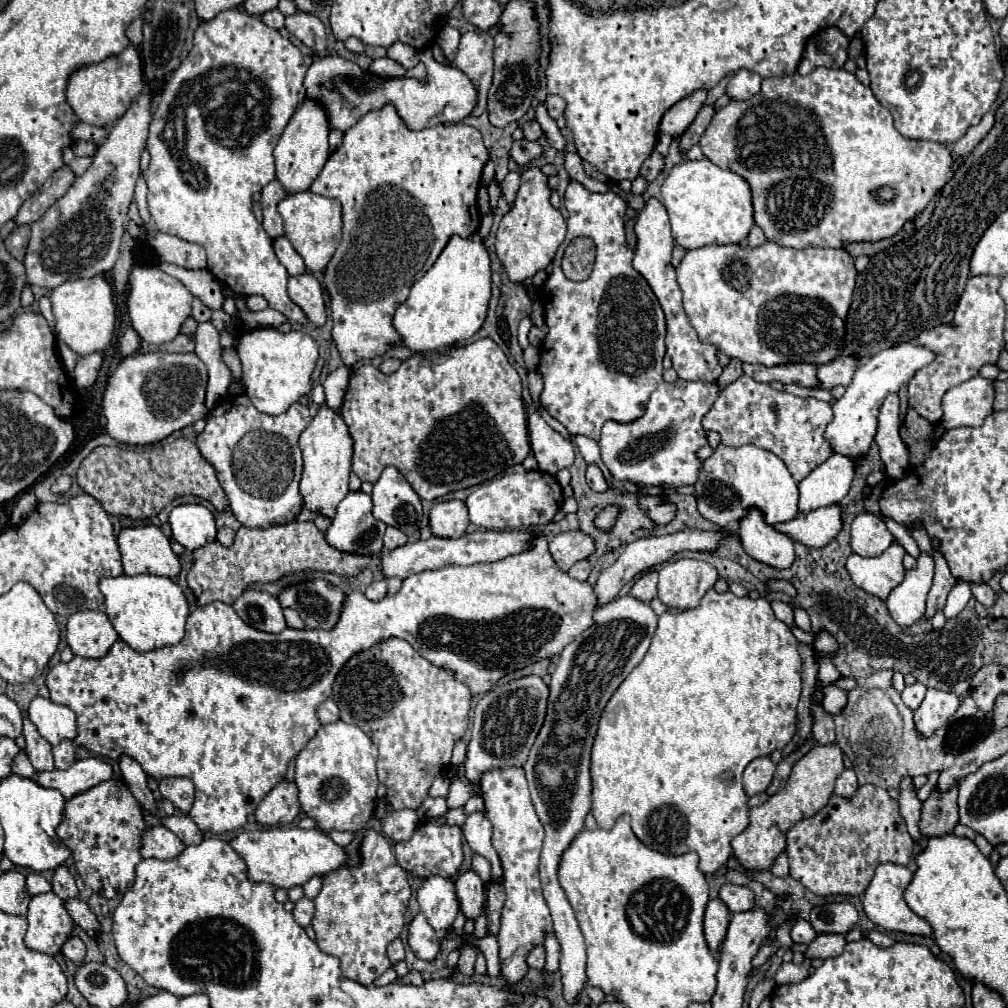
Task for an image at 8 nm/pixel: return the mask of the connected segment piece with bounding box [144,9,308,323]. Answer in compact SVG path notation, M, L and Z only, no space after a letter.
M230 9L230 11L222 11L218 13L212 21L208 23L202 23L196 33L194 33L194 47L190 51L190 55L180 63L180 67L170 75L162 95L160 95L160 101L154 109L154 115L152 115L152 123L150 123L150 135L148 135L148 153L150 153L150 165L148 169L144 171L144 179L148 183L148 209L150 209L150 215L156 223L156 227L162 231L162 233L168 233L168 235L176 235L184 241L190 241L190 243L198 243L206 249L208 253L208 269L214 273L214 277L220 281L220 283L226 283L234 293L242 295L242 297L248 297L248 295L262 295L272 309L284 313L288 317L288 321L294 321L294 323L304 323L306 317L302 313L302 309L292 303L292 299L288 297L286 293L286 283L288 283L288 271L284 269L284 265L276 259L274 255L274 249L272 249L272 239L270 235L264 231L264 227L256 221L254 213L252 213L252 195L256 191L260 191L264 185L268 185L270 181L276 179L276 173L274 173L274 157L272 157L272 151L276 147L276 141L280 139L284 127L288 125L290 117L294 115L298 103L306 97L306 89L302 85L304 81L304 75L306 75L306 65L302 61L302 53L298 47L294 47L288 39L284 39L276 29L264 25L258 17L254 15L248 15L246 11L240 11L240 9Z

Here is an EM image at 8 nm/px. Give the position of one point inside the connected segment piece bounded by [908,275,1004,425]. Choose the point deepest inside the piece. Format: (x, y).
(975, 337)

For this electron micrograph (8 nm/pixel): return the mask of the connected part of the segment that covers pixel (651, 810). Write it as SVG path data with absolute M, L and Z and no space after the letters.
M710 589L702 605L688 611L668 611L658 617L658 629L652 637L652 645L642 659L642 663L622 681L616 693L610 697L602 717L598 735L592 747L592 815L600 829L612 829L620 815L630 815L634 835L650 849L660 851L664 855L684 855L688 851L696 851L700 855L700 871L714 873L720 869L732 855L730 841L740 835L748 827L748 797L742 789L742 773L752 759L770 755L776 749L784 749L784 745L796 733L796 705L800 697L800 673L802 661L796 649L798 641L792 635L790 627L778 621L772 613L770 603L764 597L736 597L730 591L716 593Z

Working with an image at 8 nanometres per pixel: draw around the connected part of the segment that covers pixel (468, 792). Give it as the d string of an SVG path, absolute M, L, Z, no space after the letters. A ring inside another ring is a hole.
M452 765L448 777L450 777L450 789L446 797L448 807L464 807L464 803L472 797L472 787L460 779L460 769L456 765Z

